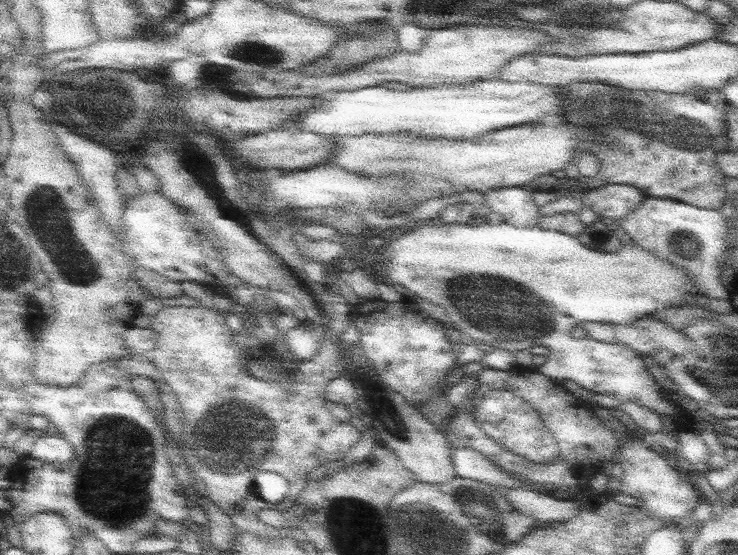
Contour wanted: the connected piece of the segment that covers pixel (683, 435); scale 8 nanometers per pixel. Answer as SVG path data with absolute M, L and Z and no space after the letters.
M682 429L678 430L679 447L678 453L681 458L688 461L694 470L701 475L709 473L709 447L705 444L701 436L701 430L696 429Z

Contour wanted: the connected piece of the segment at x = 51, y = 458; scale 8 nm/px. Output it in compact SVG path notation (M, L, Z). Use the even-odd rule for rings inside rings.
M62 435L38 437L30 456L48 465L69 464L75 458L72 444Z

